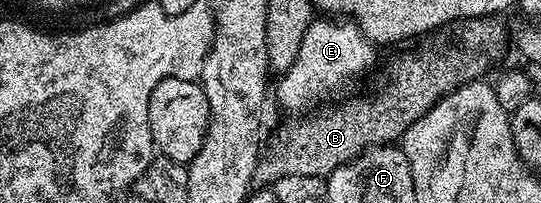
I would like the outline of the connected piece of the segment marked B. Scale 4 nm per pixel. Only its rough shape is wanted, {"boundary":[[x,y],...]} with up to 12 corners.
{"boundary":[[497,17],[405,55],[389,87],[285,123],[252,182],[327,177],[393,145],[505,51]]}

